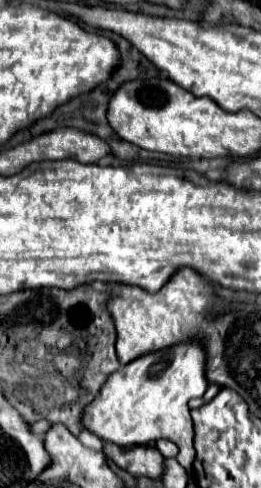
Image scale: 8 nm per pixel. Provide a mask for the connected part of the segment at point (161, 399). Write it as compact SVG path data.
M187 339L121 365L117 373L109 375L109 381L101 387L99 397L87 405L85 411L91 419L83 421L85 429L119 447L147 445L149 441L165 437L177 443L179 463L185 469L191 469L195 461L195 433L187 403L193 397L203 397L209 387L205 377L205 361L205 345L199 339Z

